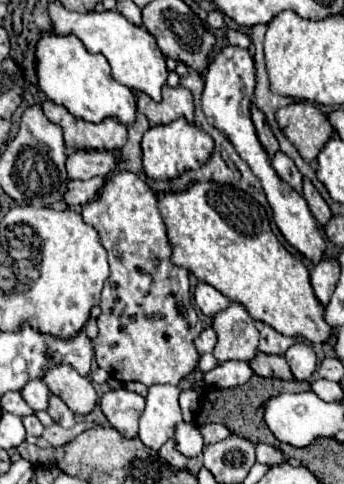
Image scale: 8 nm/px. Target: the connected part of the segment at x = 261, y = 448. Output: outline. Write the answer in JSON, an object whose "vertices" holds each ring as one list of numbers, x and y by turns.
{"vertices":[[258,444,256,446,256,460,258,464,266,464,266,466,278,466,278,464,284,464,286,462,286,456,272,448,270,444]]}

